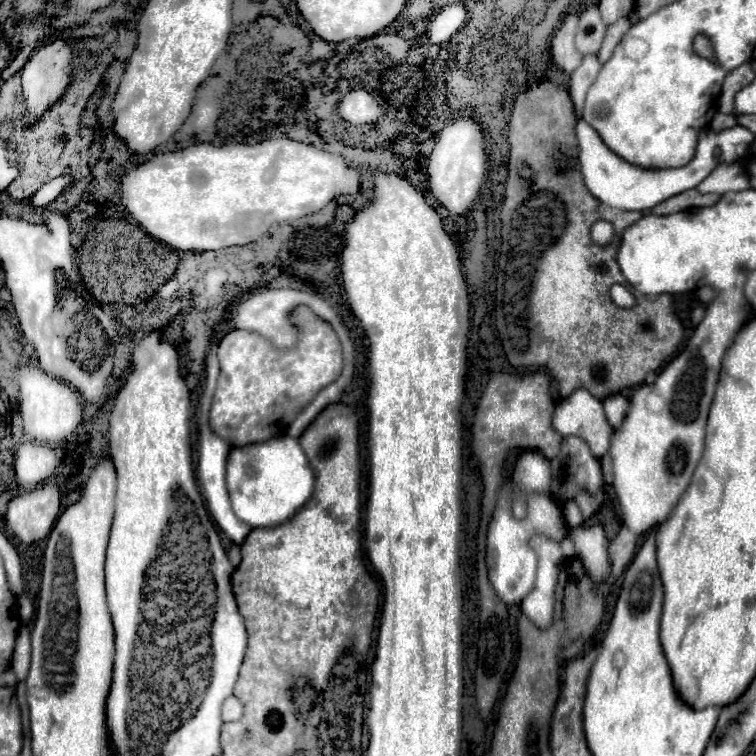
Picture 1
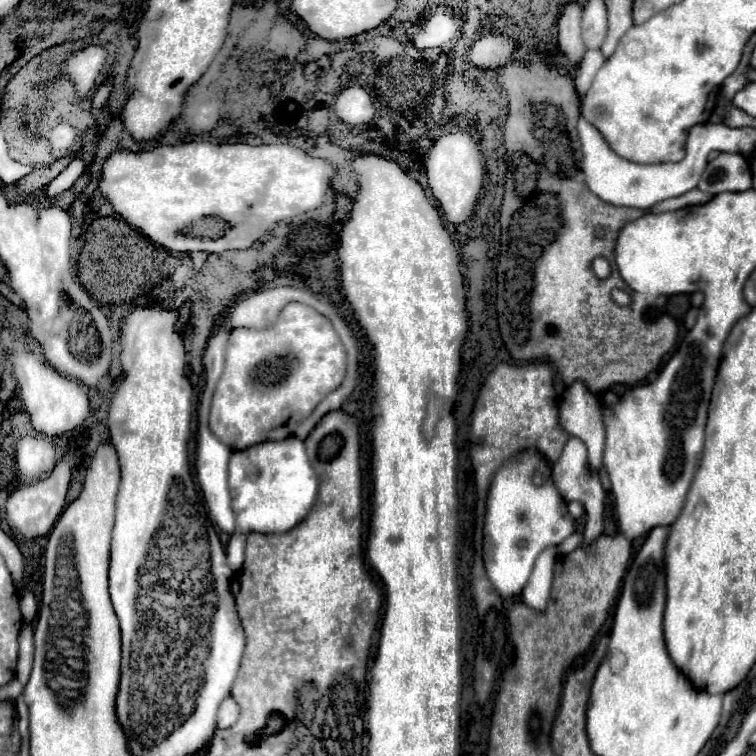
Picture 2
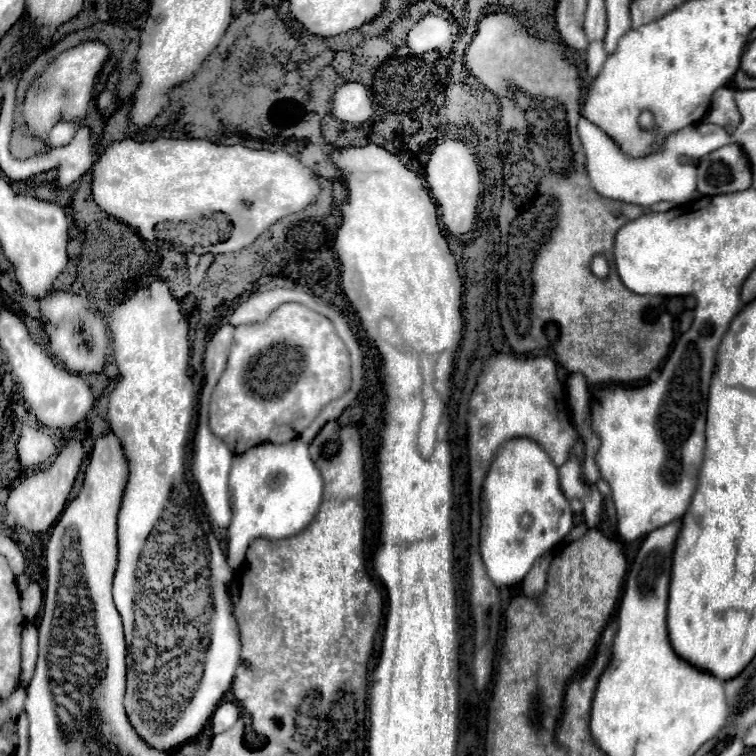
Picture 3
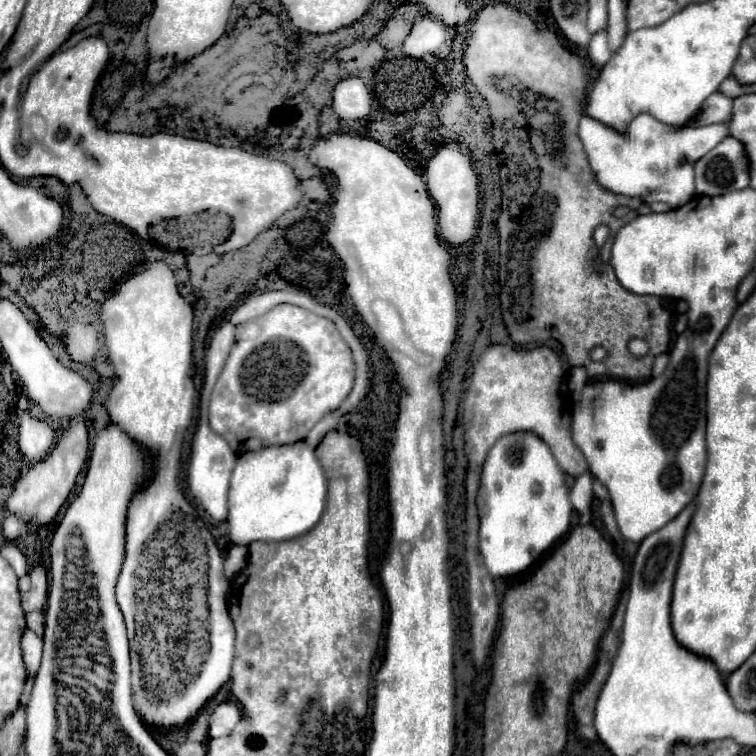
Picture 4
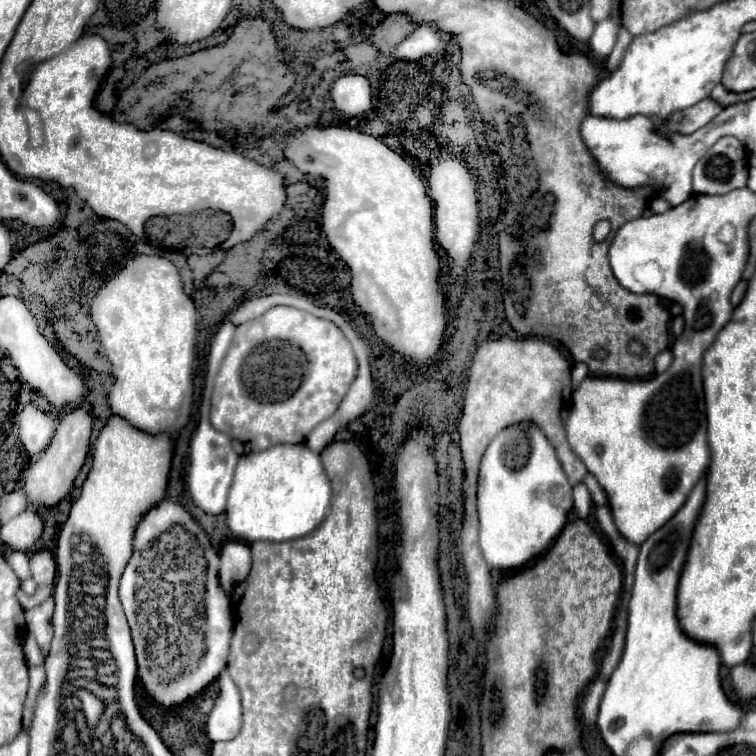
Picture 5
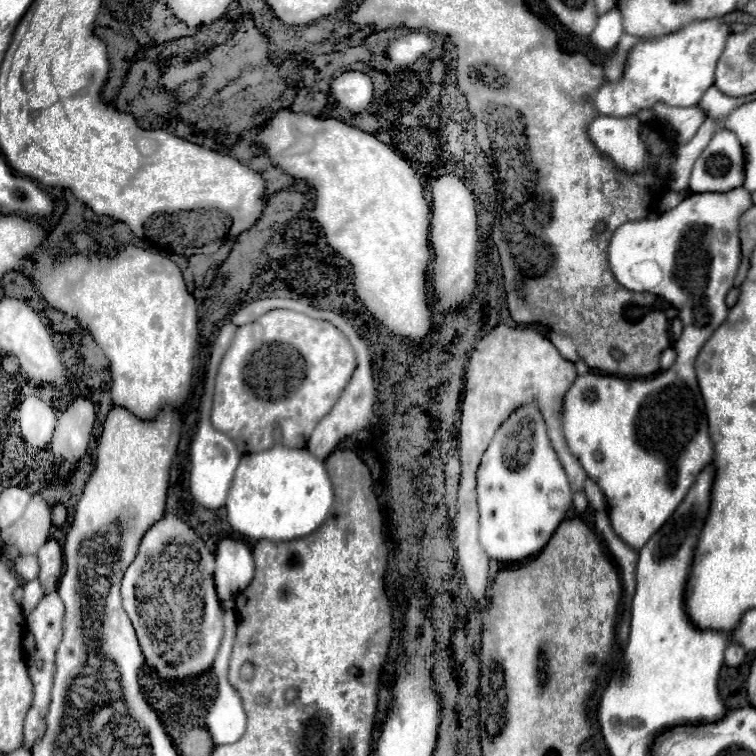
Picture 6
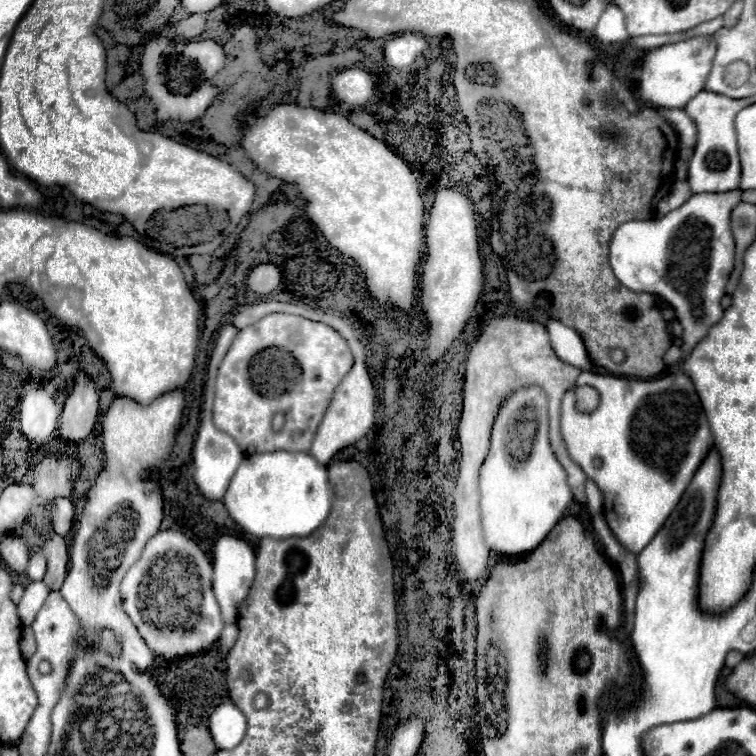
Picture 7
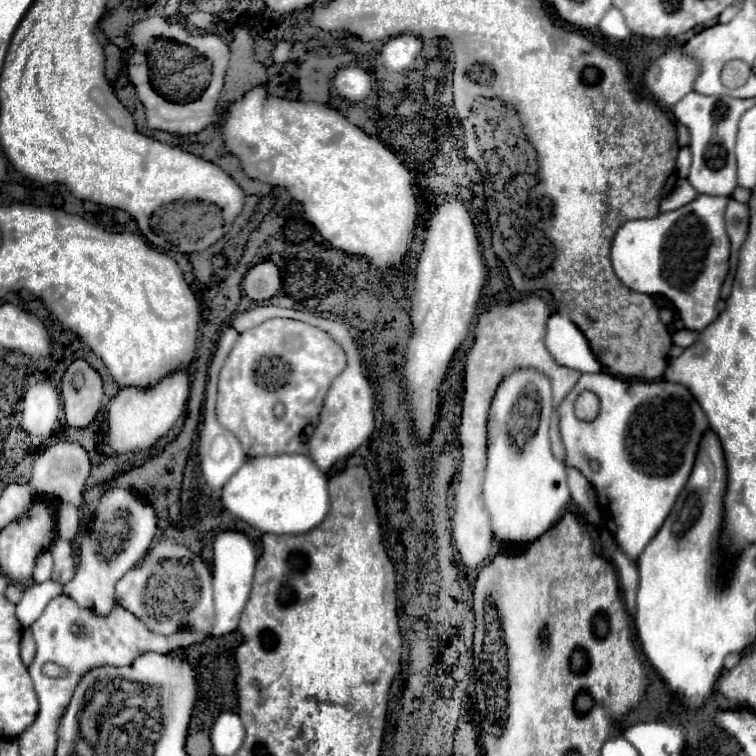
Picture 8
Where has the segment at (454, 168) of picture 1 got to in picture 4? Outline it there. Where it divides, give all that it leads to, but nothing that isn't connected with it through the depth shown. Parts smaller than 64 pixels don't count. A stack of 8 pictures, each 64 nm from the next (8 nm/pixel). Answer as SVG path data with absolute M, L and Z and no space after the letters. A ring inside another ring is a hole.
M442 148L430 162L426 172L426 184L432 200L438 208L438 228L440 236L450 246L466 244L476 232L476 214L478 214L478 182L476 174L460 150Z

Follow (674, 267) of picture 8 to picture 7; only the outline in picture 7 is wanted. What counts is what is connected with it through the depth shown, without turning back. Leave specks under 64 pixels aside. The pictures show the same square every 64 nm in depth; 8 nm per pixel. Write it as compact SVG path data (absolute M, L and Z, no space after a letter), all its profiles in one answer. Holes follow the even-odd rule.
M740 190L726 194L694 194L686 204L662 218L630 220L620 224L612 236L610 266L614 276L632 292L658 294L672 304L676 318L684 328L680 344L682 356L686 356L724 314L720 300L734 270L730 210L736 204L740 204Z

